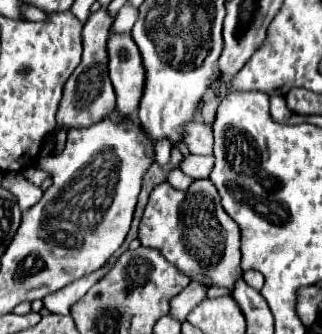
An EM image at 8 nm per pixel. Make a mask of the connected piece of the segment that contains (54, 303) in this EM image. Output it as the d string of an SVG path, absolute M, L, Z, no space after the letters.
M108 264L108 266L104 266L102 270L92 272L92 274L84 276L84 278L72 282L70 286L64 286L62 290L46 296L46 298L42 300L42 302L44 302L44 308L50 310L50 312L54 312L54 314L70 314L72 304L78 302L78 300L92 288L92 284L96 284L102 276L106 276L106 274L112 270L112 266L114 266L114 264Z

